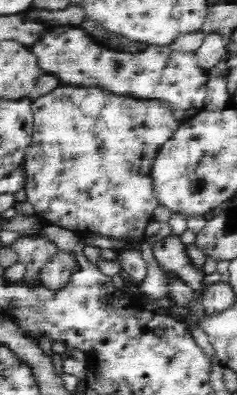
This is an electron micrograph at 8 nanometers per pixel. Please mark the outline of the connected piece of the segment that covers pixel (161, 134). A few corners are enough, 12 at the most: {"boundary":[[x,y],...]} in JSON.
{"boundary":[[61,85],[31,106],[25,200],[139,249],[167,102]]}

